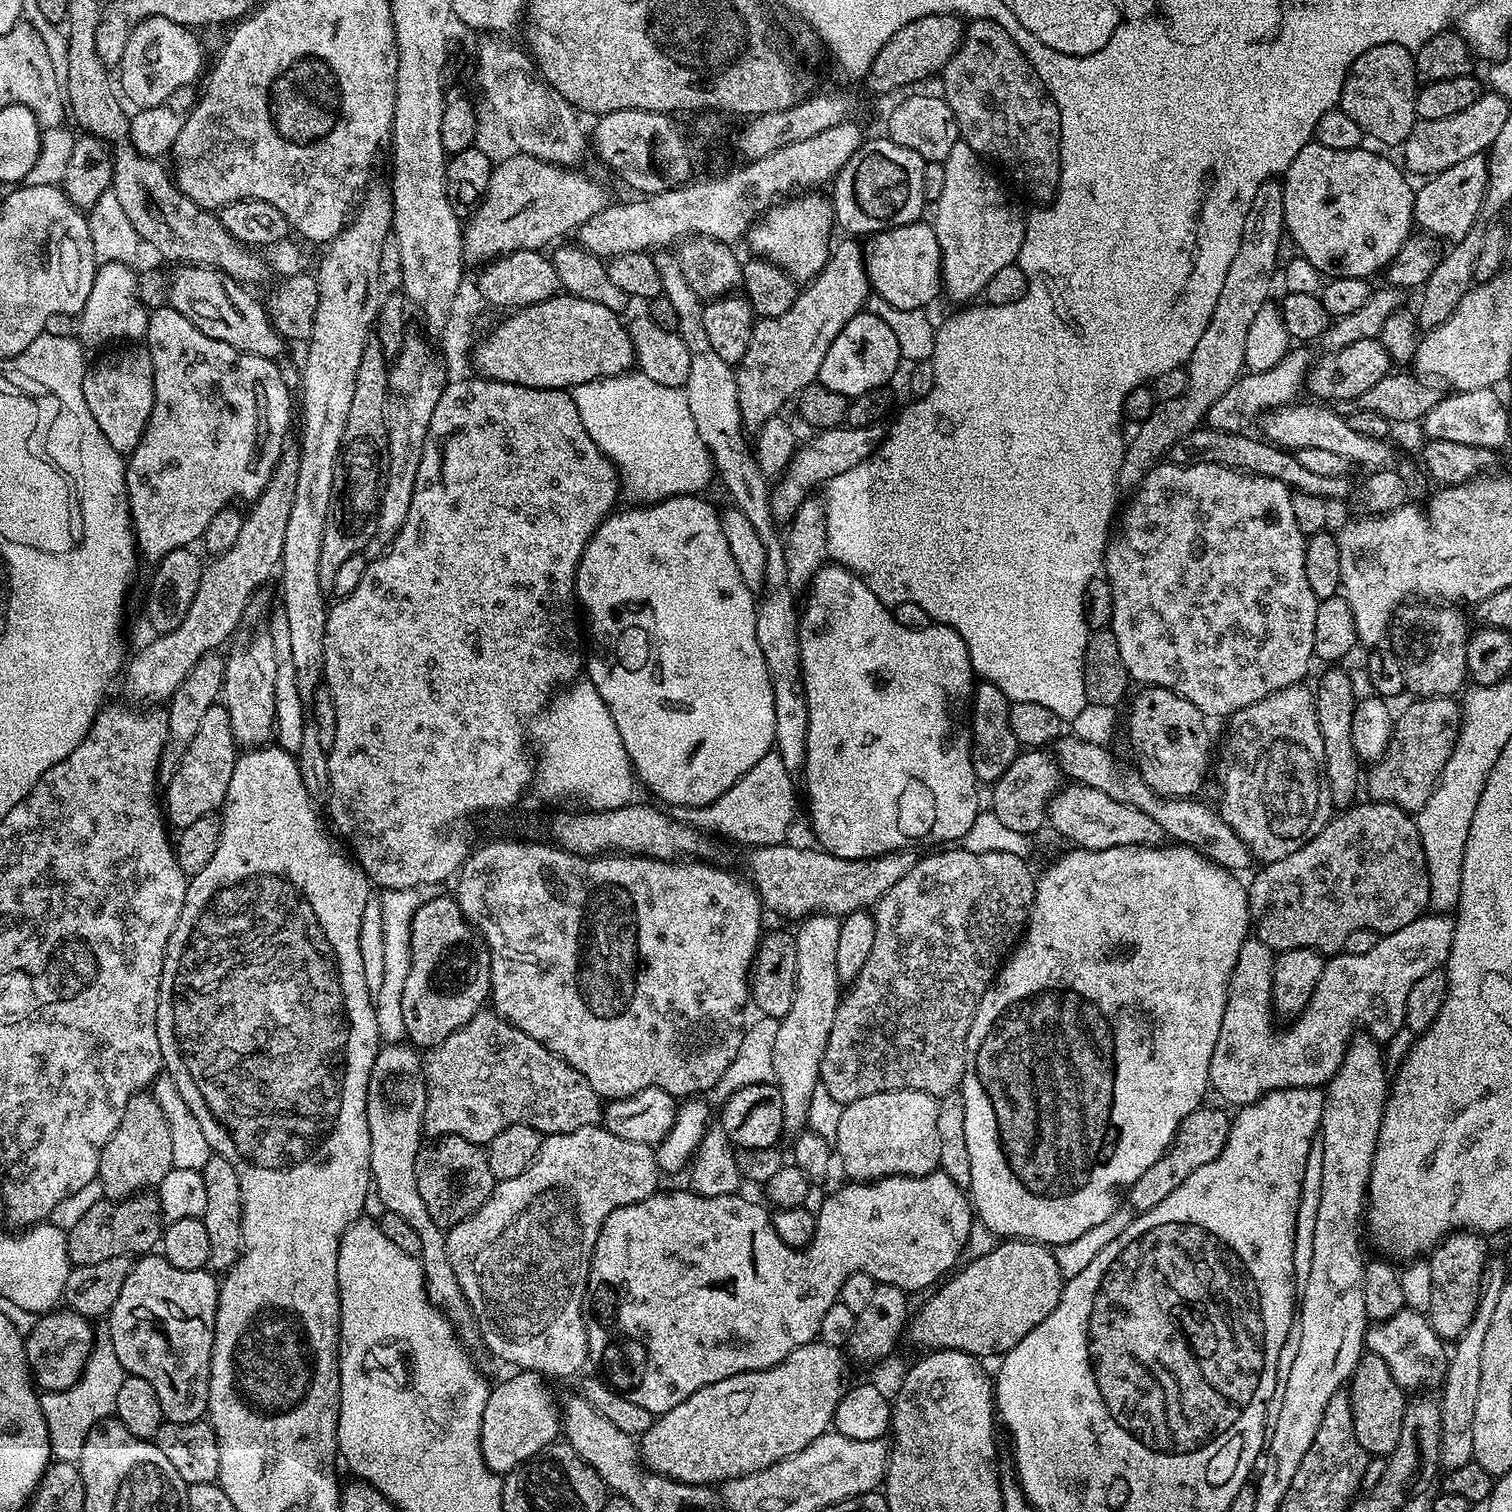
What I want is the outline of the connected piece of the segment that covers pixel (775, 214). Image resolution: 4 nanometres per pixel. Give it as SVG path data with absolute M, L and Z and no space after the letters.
M800 194L787 202L778 202L770 207L767 212L748 229L746 244L755 251L753 252L761 259L773 261L800 282L807 282L817 275L824 268L825 262L830 255L830 230L834 228L834 217L832 205L827 199L824 200L820 194Z

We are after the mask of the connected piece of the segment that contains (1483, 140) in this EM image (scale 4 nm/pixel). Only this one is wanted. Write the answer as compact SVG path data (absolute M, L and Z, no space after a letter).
M1488 90L1474 102L1470 102L1466 110L1458 110L1458 114L1450 114L1450 118L1417 119L1402 145L1403 167L1409 173L1417 172L1420 178L1427 178L1454 166L1454 162L1462 162L1465 158L1487 153L1492 147L1494 138L1498 138L1502 125L1506 123L1506 114L1509 110L1509 97L1499 96L1496 92Z

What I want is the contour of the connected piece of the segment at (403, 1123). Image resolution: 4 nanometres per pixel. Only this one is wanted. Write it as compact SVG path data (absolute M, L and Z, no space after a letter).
M385 1043L374 1058L374 1070L370 1074L366 1094L366 1122L370 1130L370 1170L374 1196L381 1200L387 1211L399 1214L422 1241L418 1257L424 1268L424 1283L428 1296L453 1325L473 1323L472 1308L458 1286L454 1266L448 1261L448 1237L445 1229L430 1218L422 1194L418 1194L416 1181L416 1156L422 1147L424 1111L426 1110L426 1086L422 1056L411 1043Z

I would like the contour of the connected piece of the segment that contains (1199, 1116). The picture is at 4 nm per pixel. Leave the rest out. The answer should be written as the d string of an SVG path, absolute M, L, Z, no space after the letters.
M1208 1107L1194 1109L1180 1123L1176 1137L1172 1139L1172 1144L1164 1156L1158 1158L1158 1162L1154 1162L1154 1166L1150 1166L1150 1170L1146 1170L1146 1174L1142 1174L1142 1178L1138 1178L1138 1182L1134 1182L1127 1189L1126 1204L1133 1213L1148 1212L1154 1206L1158 1206L1158 1202L1162 1202L1162 1198L1166 1198L1170 1190L1178 1190L1178 1186L1182 1186L1182 1182L1186 1182L1186 1178L1194 1174L1194 1170L1198 1170L1198 1166L1206 1166L1206 1162L1214 1162L1218 1154L1222 1154L1232 1121L1229 1113L1224 1113L1220 1108Z

